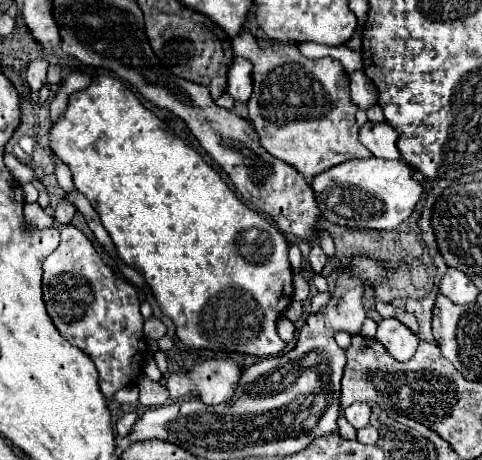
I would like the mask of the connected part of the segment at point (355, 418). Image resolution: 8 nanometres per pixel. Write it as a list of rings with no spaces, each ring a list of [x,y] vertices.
[[[350,404],[346,410],[344,410],[344,416],[346,420],[354,426],[354,428],[364,428],[368,424],[368,418],[370,418],[370,406],[368,404]]]

